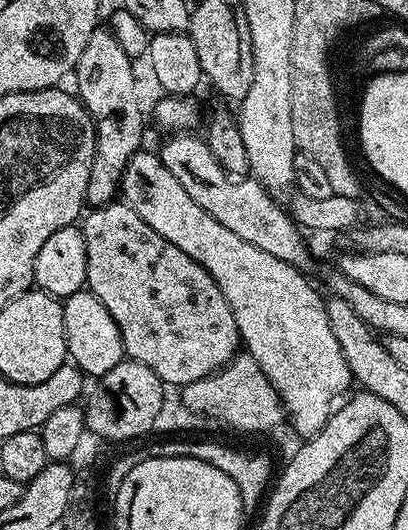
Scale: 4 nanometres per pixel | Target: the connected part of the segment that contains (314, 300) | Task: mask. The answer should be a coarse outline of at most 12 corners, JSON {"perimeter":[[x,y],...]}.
{"perimeter":[[155,151],[136,216],[212,276],[295,432],[352,386],[326,298],[208,216]]}

